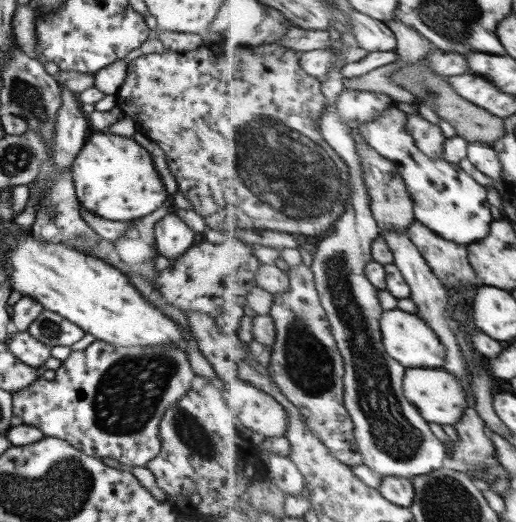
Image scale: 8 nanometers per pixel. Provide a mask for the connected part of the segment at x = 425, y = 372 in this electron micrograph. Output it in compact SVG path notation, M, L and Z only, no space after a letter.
M410 369L406 371L406 383L403 385L405 395L421 410L422 417L431 425L454 425L460 422L466 410L470 408L469 398L464 395L460 381L448 371L438 369Z

